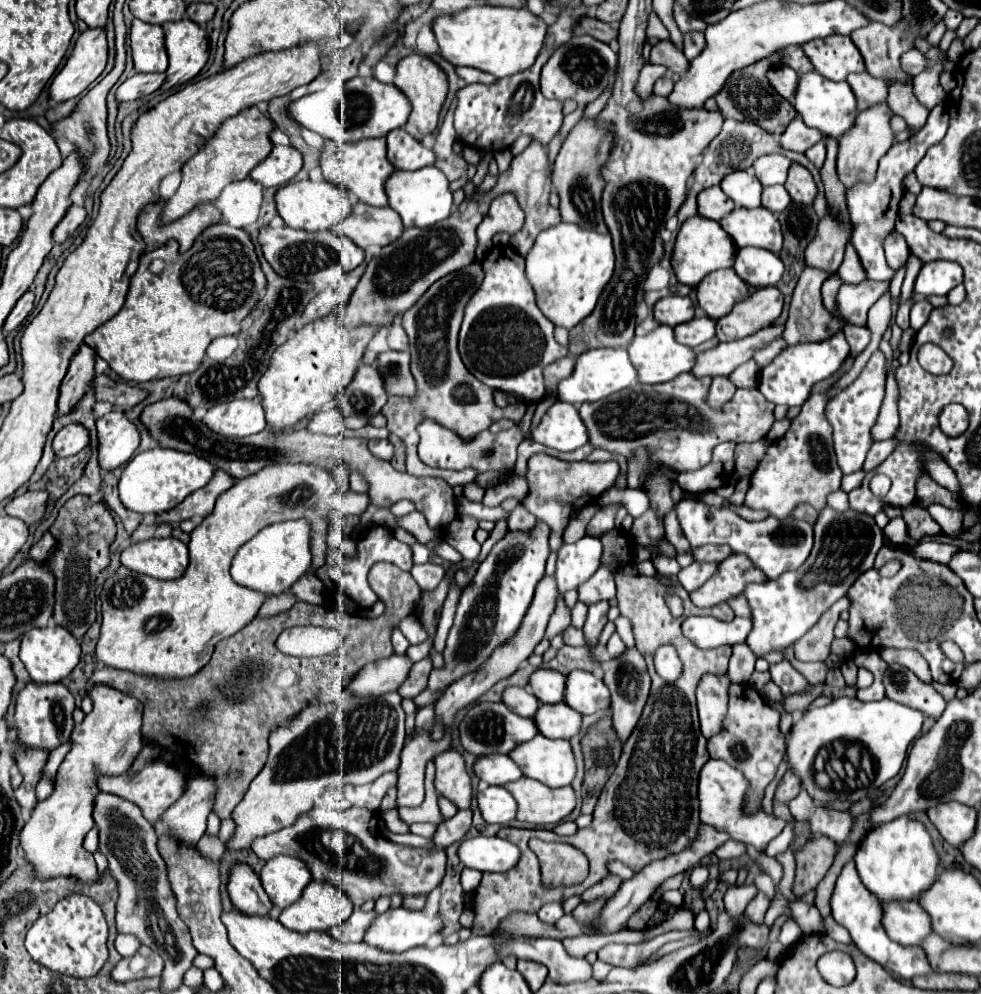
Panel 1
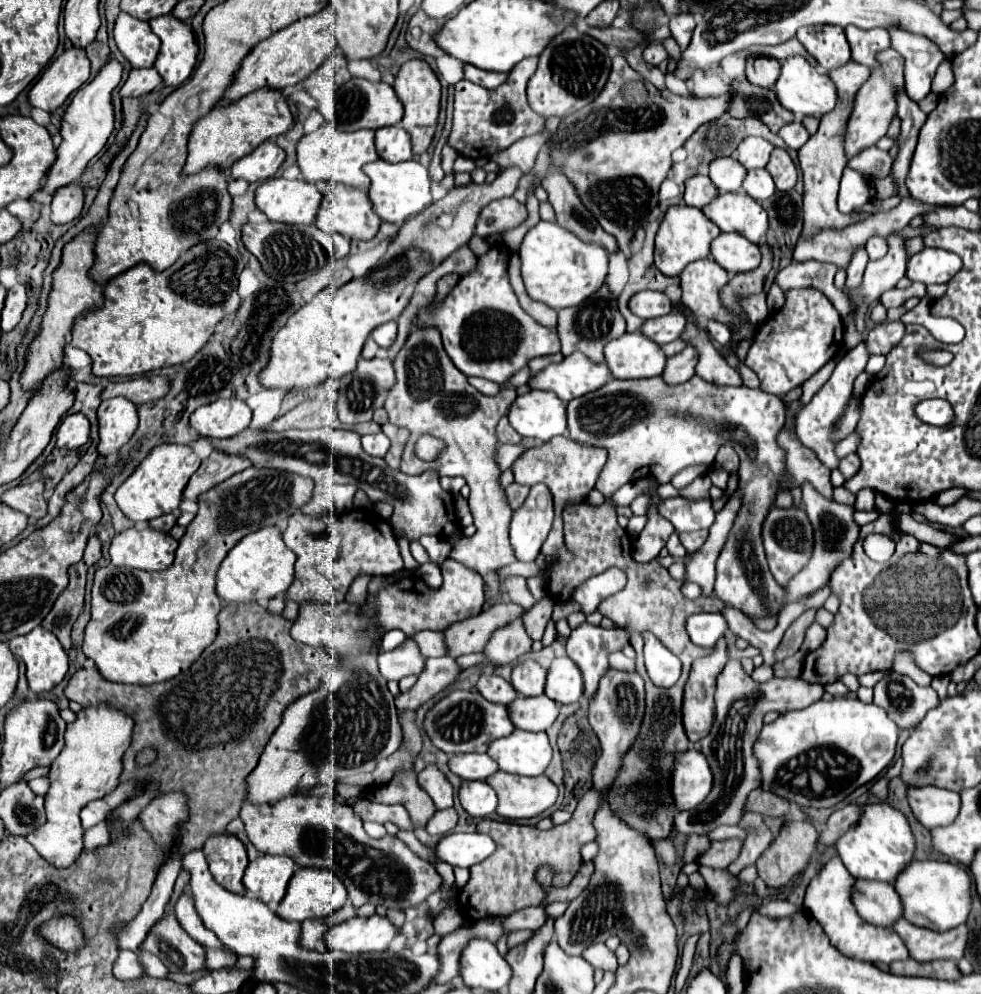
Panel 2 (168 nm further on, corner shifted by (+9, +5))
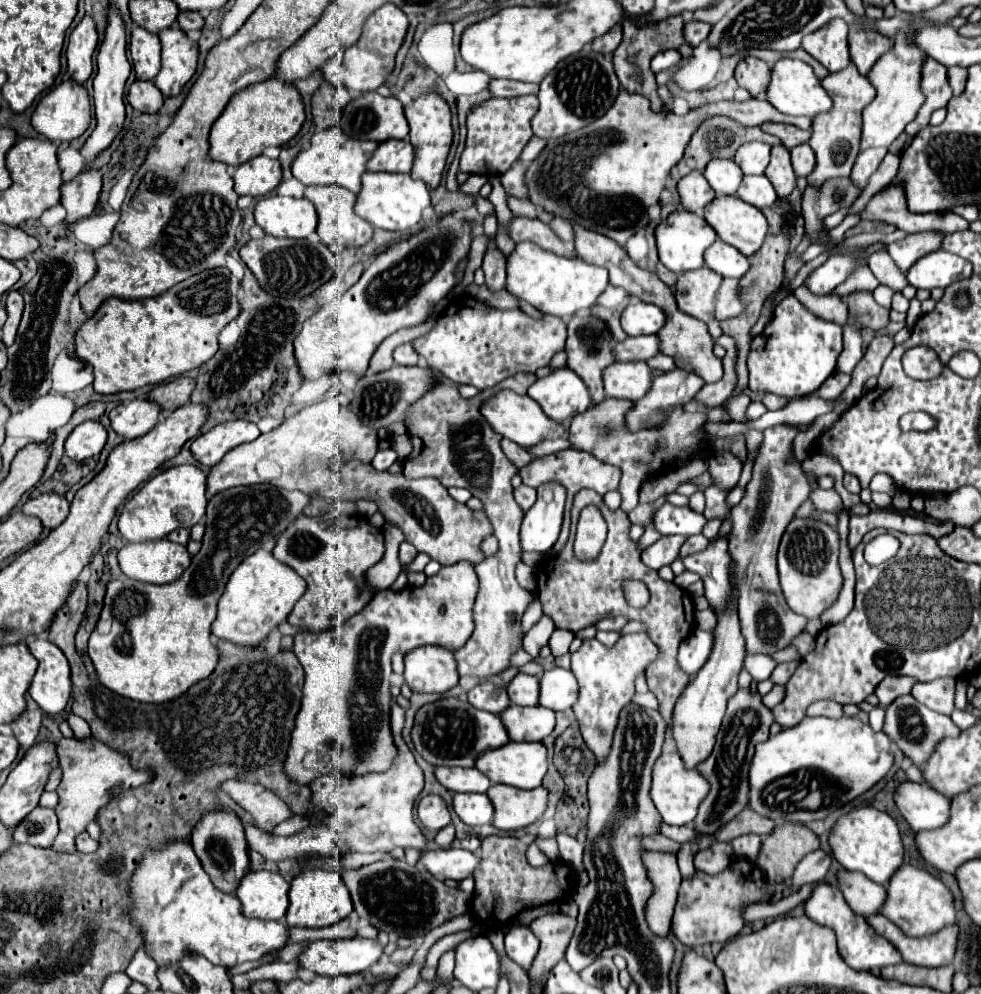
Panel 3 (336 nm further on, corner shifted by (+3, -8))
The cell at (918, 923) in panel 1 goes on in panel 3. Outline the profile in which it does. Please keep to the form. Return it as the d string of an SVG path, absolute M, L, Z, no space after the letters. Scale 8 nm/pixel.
M843 868L837 872L837 886L839 886L845 902L859 916L877 914L887 896L885 886L869 880L861 872L849 872Z

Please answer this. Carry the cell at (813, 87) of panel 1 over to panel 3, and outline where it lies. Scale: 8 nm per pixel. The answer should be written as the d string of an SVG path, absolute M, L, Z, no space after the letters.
M781 58L771 68L771 82L767 86L767 100L783 114L789 116L817 116L819 112L827 112L827 108L833 104L827 92L821 88L819 78L815 76L813 68L801 60L793 58Z

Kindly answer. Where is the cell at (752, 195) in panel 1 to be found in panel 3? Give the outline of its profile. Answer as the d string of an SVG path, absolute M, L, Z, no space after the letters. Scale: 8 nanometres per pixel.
M715 158L705 166L705 178L717 196L735 196L743 172L731 158Z

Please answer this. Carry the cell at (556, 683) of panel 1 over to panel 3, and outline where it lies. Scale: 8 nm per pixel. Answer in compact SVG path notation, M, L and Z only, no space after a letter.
M517 674L509 686L507 686L507 694L511 704L517 706L537 706L539 700L539 678L537 676L529 676L529 674Z

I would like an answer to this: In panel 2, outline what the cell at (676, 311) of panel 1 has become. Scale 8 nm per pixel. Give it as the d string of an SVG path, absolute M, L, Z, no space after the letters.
M639 291L631 297L629 309L641 319L653 319L669 315L673 311L673 301L663 291Z

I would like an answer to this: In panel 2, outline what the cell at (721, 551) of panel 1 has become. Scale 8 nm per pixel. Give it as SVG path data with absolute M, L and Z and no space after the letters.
M695 531L695 533L681 533L681 543L687 549L687 553L695 553L707 539L707 531Z

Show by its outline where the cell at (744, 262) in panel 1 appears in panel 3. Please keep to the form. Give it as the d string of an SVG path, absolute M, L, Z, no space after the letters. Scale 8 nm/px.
M715 240L707 250L705 250L705 264L717 272L719 276L725 278L741 278L749 270L749 262L745 256L737 252L737 248Z

